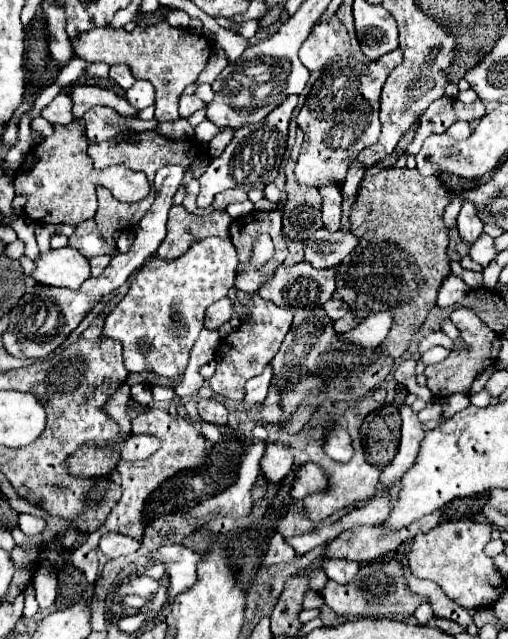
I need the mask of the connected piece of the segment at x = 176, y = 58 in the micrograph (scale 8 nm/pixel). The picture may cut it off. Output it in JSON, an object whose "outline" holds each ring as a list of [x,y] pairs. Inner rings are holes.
{"outline":[[[160,21],[150,27],[136,27],[134,31],[124,29],[108,29],[98,27],[92,29],[76,39],[74,47],[76,55],[84,61],[102,61],[108,65],[124,63],[130,67],[134,79],[146,79],[156,89],[156,121],[174,121],[178,119],[178,97],[182,91],[198,79],[202,69],[208,63],[208,57],[212,53],[212,45],[204,35],[192,35],[188,29],[176,29],[166,21]]]}

